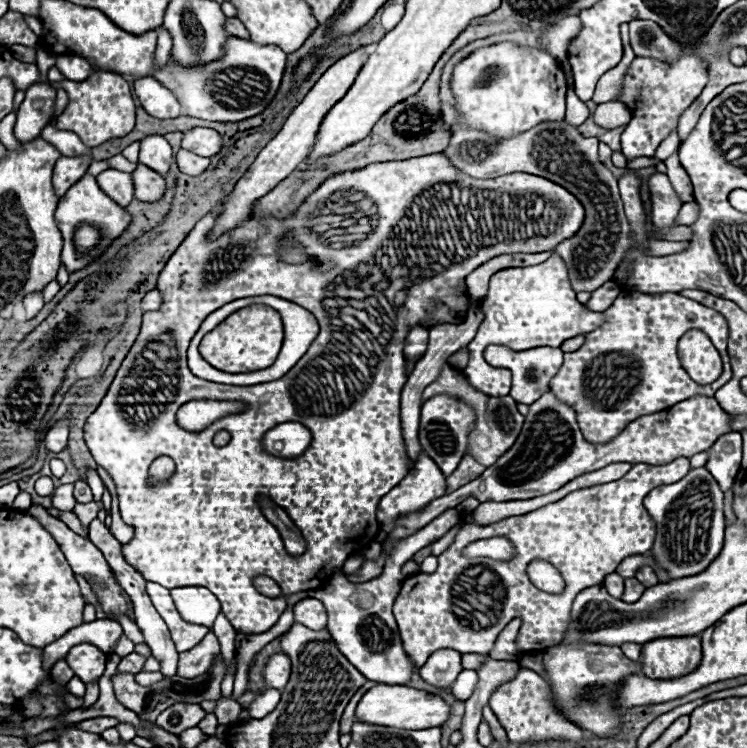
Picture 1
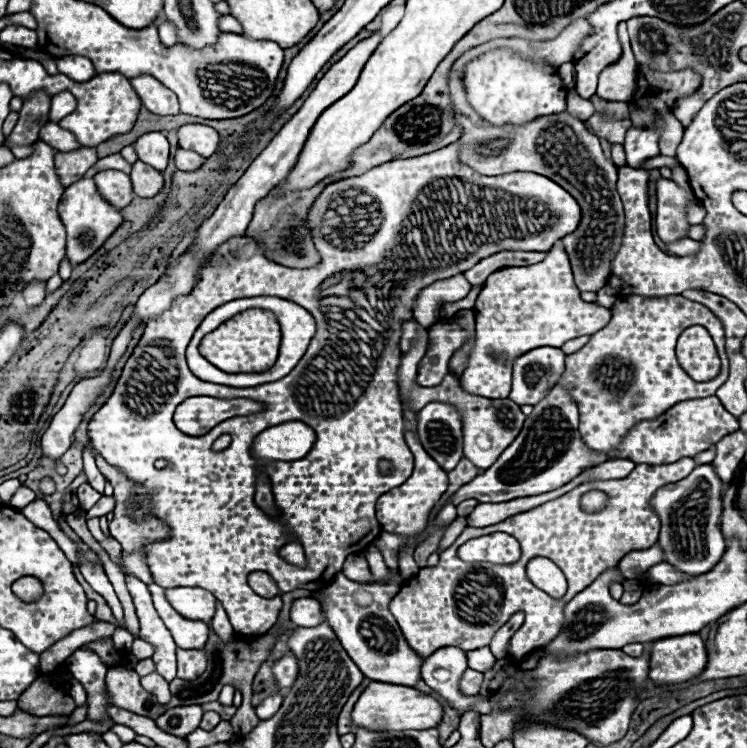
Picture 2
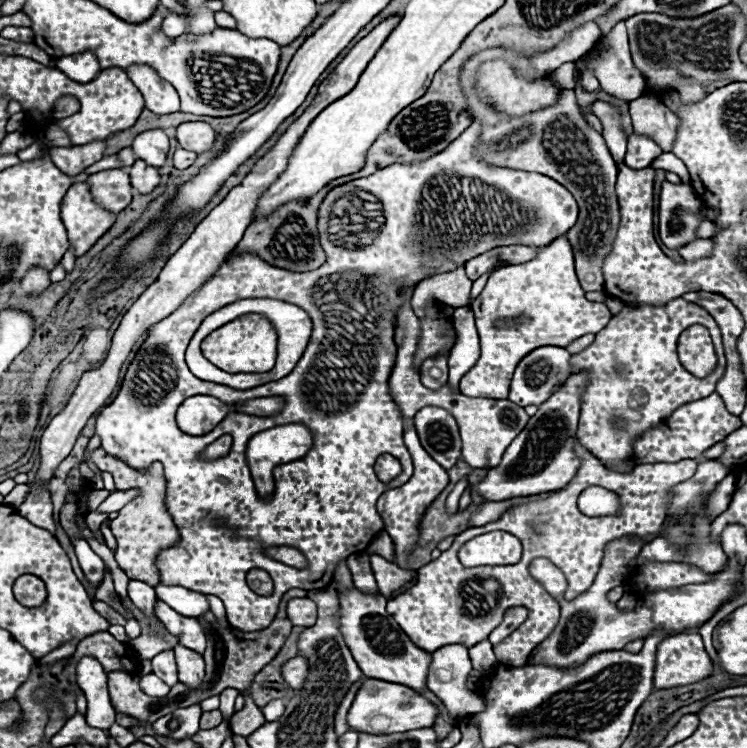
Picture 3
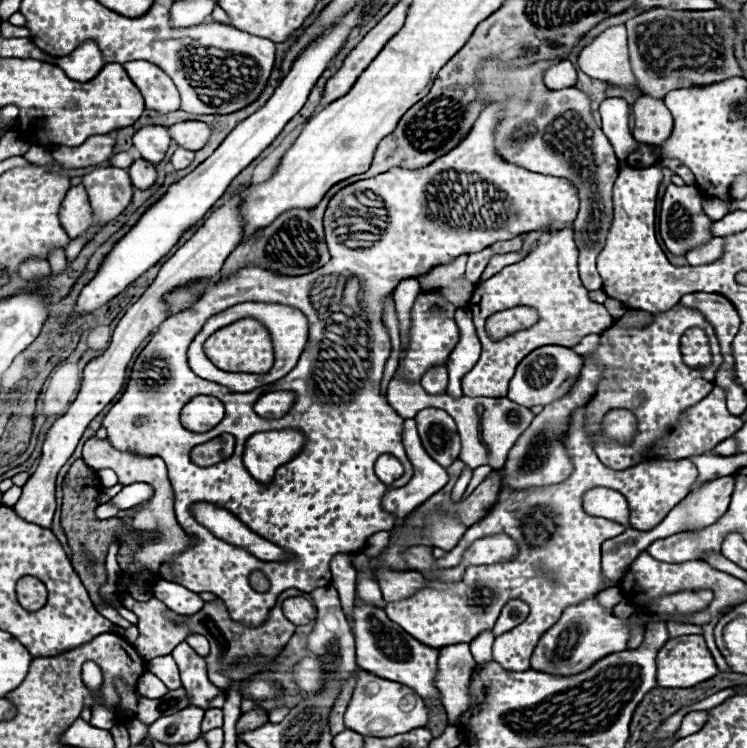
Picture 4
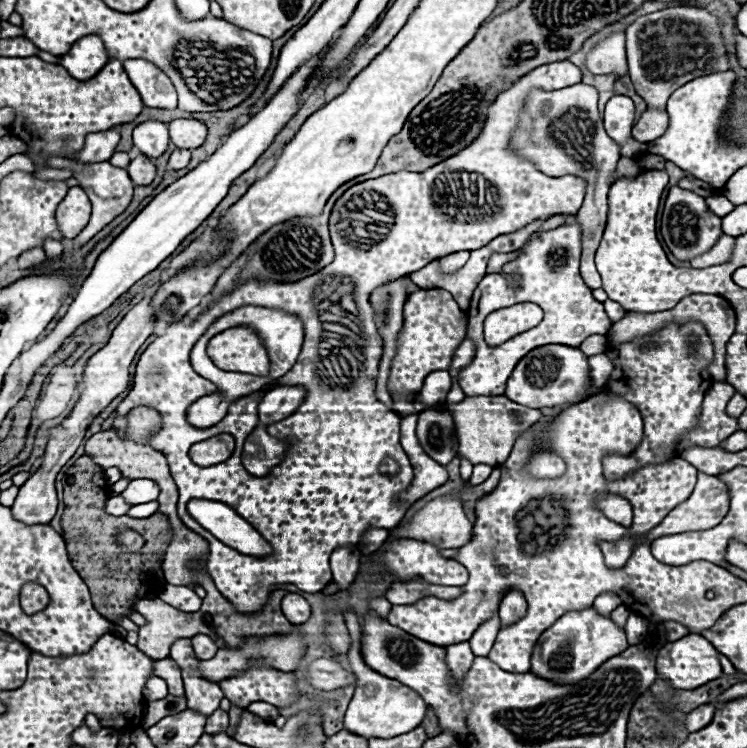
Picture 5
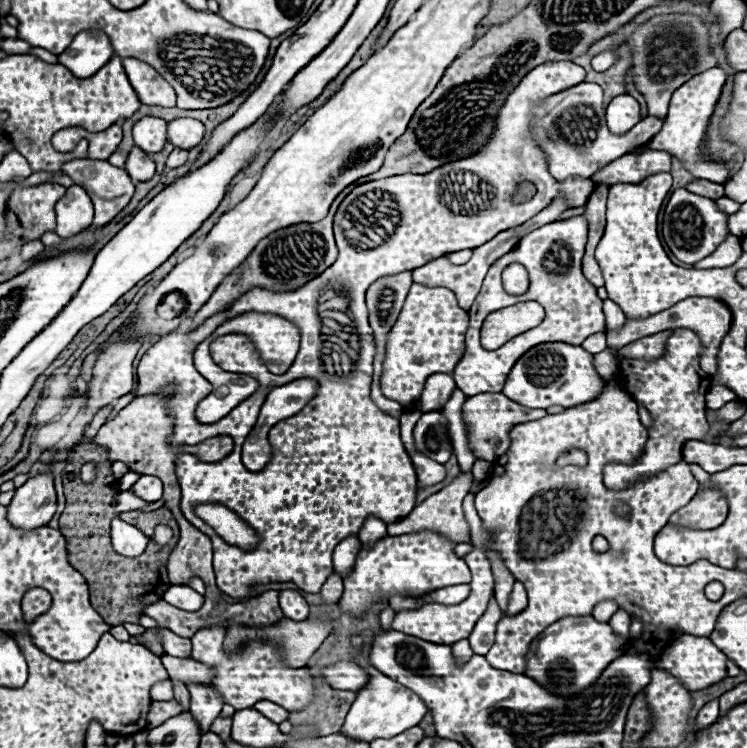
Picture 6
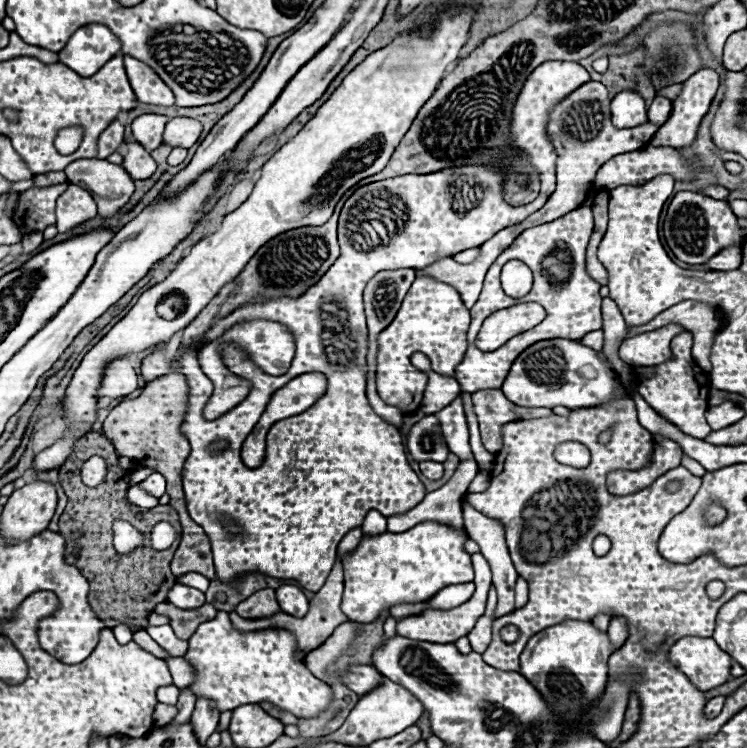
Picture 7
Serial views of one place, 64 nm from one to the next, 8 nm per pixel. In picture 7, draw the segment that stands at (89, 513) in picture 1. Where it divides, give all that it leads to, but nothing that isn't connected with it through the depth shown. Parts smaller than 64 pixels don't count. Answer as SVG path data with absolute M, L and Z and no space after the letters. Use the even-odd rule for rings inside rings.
M156 472L156 474L148 476L148 478L142 482L142 488L148 490L148 492L152 492L152 494L156 494L156 496L160 498L160 496L166 492L166 478Z

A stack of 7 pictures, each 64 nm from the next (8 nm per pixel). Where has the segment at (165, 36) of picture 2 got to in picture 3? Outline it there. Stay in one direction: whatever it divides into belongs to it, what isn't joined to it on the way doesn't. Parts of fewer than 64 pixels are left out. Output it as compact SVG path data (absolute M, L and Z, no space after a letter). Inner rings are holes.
M168 12L166 20L162 22L162 26L164 26L164 32L166 32L166 36L170 36L170 38L176 38L176 36L180 36L182 32L186 32L188 20L190 20L190 14Z

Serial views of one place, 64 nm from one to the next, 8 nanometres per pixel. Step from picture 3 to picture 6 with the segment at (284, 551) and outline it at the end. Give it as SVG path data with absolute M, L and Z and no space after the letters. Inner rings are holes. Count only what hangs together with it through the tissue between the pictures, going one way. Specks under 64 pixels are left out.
M198 506L196 514L208 522L228 544L242 546L244 550L258 544L256 534L244 524L244 520L224 506Z

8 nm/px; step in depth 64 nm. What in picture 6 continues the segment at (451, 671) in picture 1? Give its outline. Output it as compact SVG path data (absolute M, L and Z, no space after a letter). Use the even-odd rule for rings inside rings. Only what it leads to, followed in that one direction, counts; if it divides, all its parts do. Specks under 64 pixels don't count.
M460 640L460 642L456 642L454 646L452 646L452 652L454 652L454 656L460 660L460 662L466 662L474 652L472 652L472 648L470 648L470 644L468 644L468 640Z

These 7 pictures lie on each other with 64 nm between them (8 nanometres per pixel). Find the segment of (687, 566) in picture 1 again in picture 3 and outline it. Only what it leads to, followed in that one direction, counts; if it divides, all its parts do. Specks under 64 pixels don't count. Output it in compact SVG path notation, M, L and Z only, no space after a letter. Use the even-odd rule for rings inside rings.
M702 460L702 462L698 462L696 474L688 482L682 482L680 486L676 486L676 490L672 490L672 504L668 508L668 516L674 516L676 522L666 532L666 538L678 542L680 546L688 546L684 562L698 566L704 572L720 572L728 564L728 558L722 552L722 546L708 538L710 536L710 522L704 516L704 508L702 508L704 498L708 496L708 492L714 490L712 486L716 486L716 482L720 482L728 472L730 470L724 468L722 462L718 462L718 460Z

